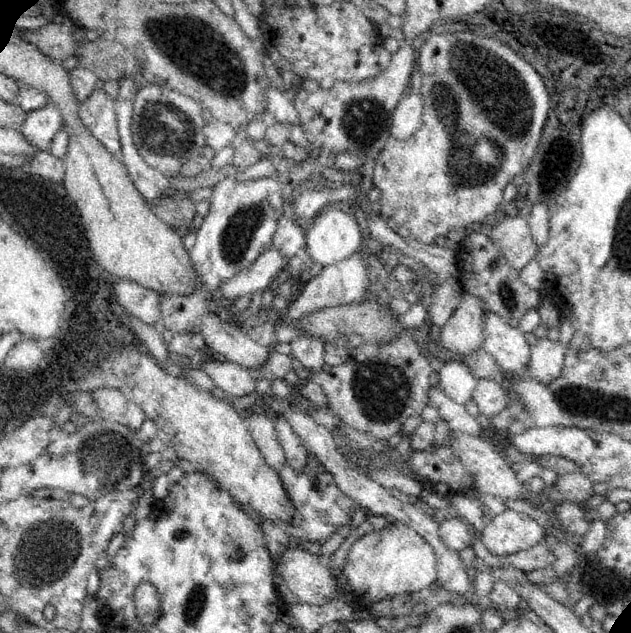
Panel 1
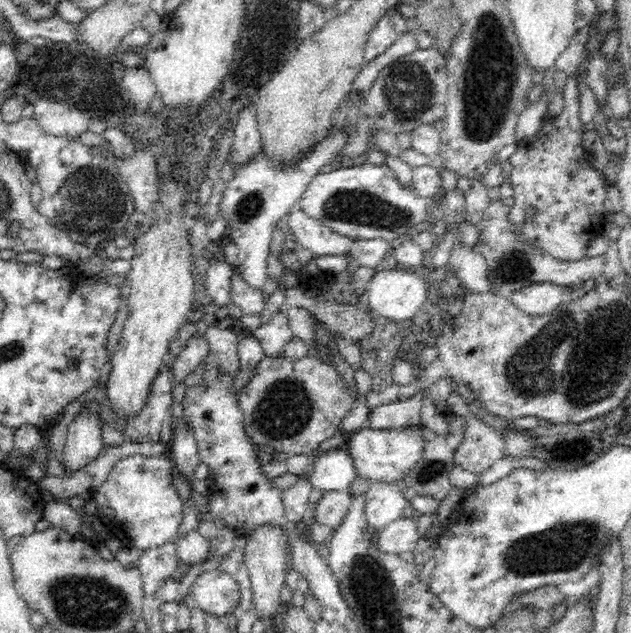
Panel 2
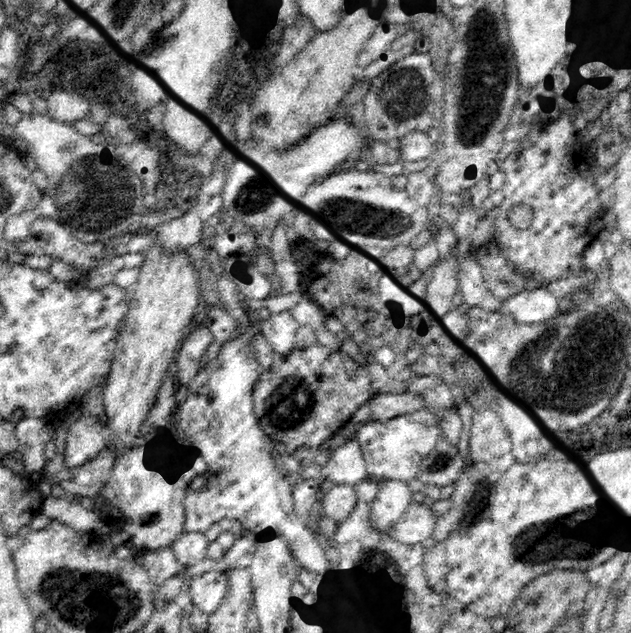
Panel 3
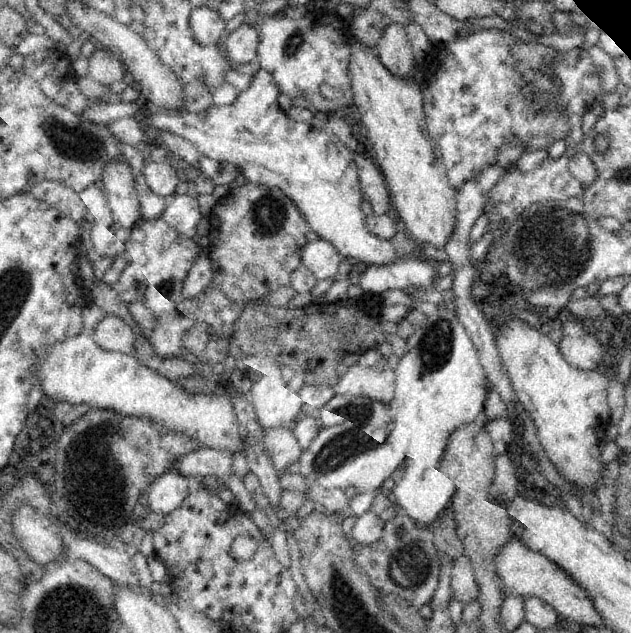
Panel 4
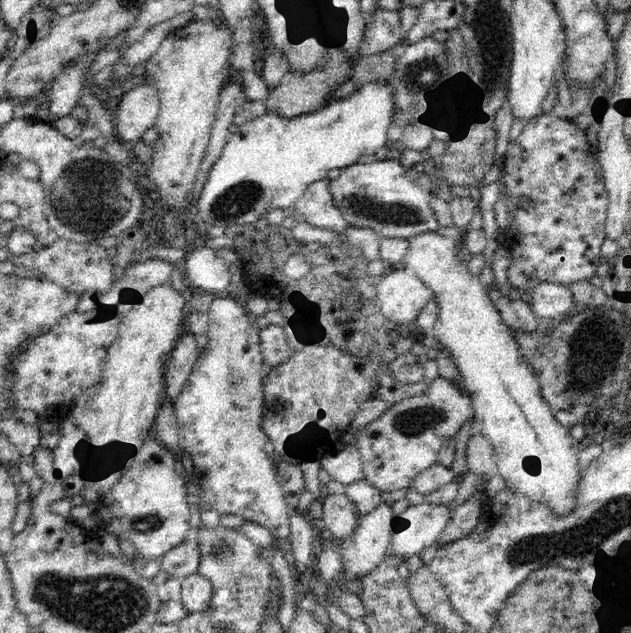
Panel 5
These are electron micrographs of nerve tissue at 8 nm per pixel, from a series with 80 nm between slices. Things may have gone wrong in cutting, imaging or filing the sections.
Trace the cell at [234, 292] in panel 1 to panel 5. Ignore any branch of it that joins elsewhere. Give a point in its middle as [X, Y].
[317, 206]

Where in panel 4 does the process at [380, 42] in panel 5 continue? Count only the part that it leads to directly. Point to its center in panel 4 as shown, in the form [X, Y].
[463, 588]

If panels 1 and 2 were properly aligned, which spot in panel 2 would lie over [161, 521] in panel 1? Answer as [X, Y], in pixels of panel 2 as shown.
[61, 282]

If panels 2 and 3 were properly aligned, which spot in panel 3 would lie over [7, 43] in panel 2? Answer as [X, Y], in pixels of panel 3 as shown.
[15, 35]

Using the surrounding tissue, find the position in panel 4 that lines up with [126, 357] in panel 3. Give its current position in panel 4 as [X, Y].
[419, 145]

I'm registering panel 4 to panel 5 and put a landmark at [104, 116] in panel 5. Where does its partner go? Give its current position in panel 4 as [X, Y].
[596, 316]

